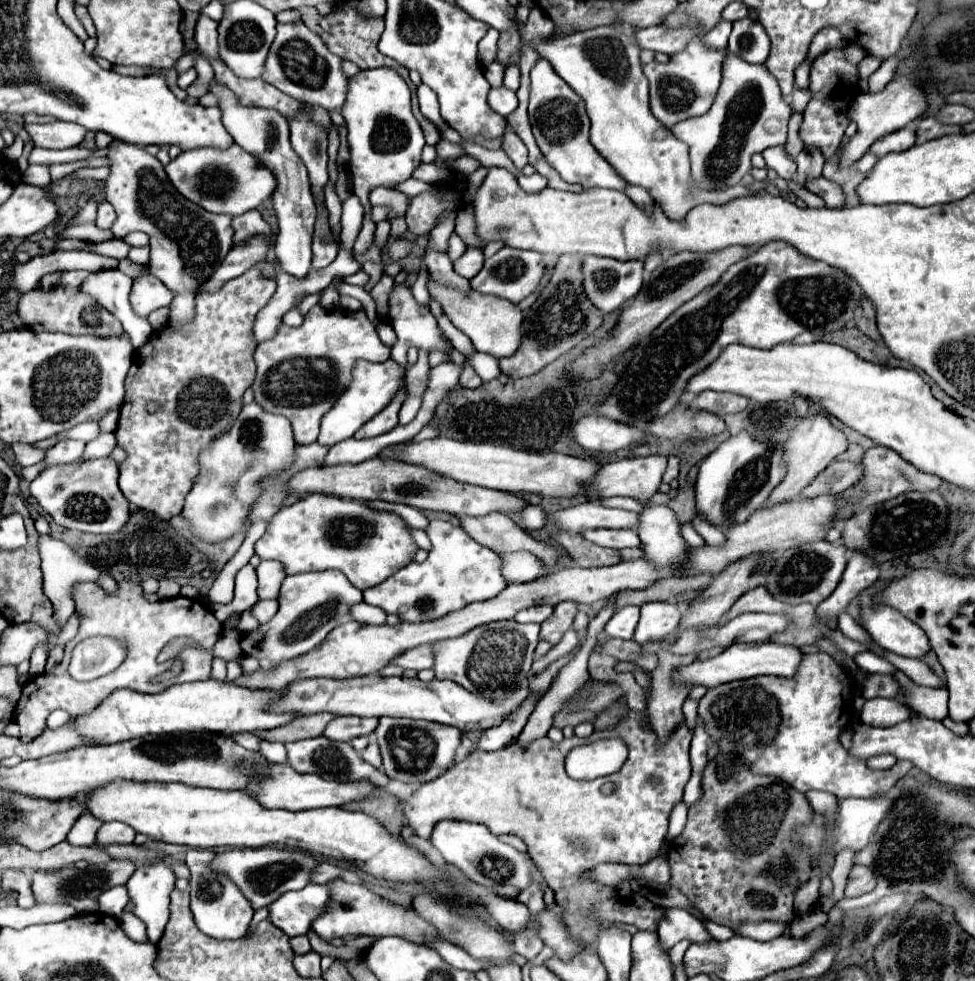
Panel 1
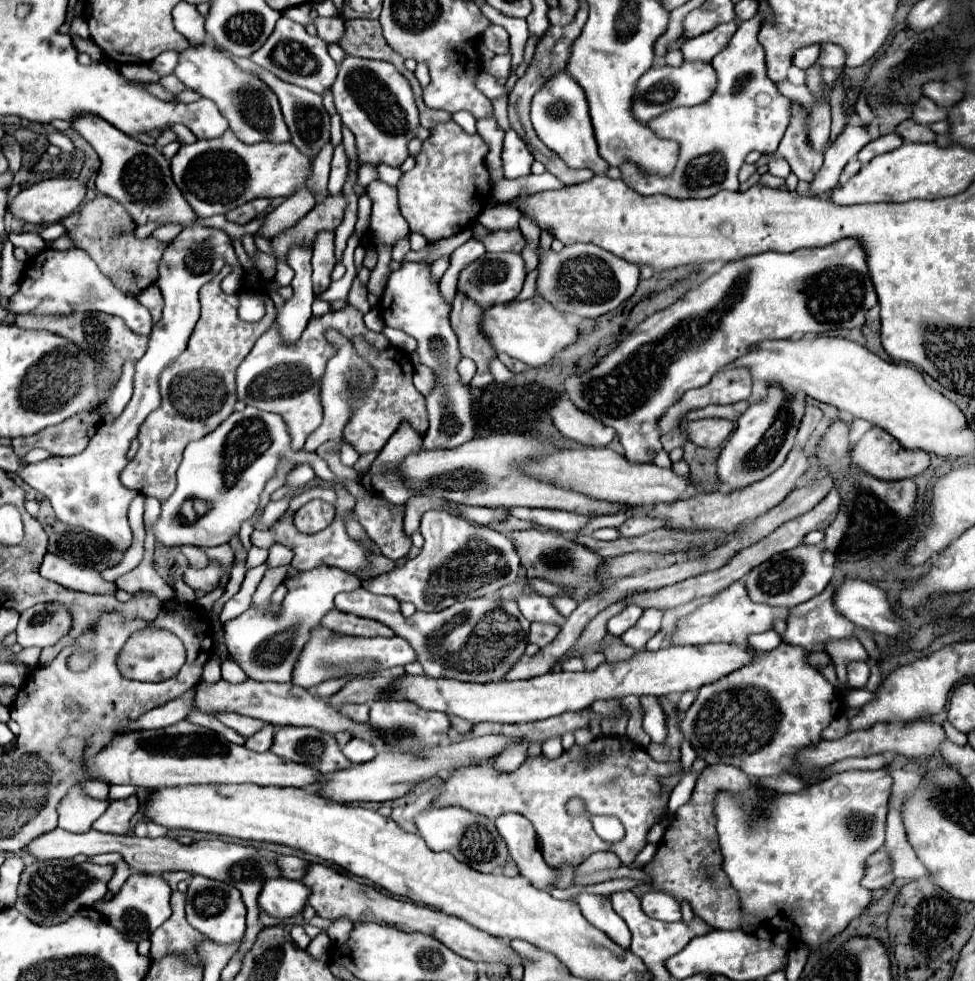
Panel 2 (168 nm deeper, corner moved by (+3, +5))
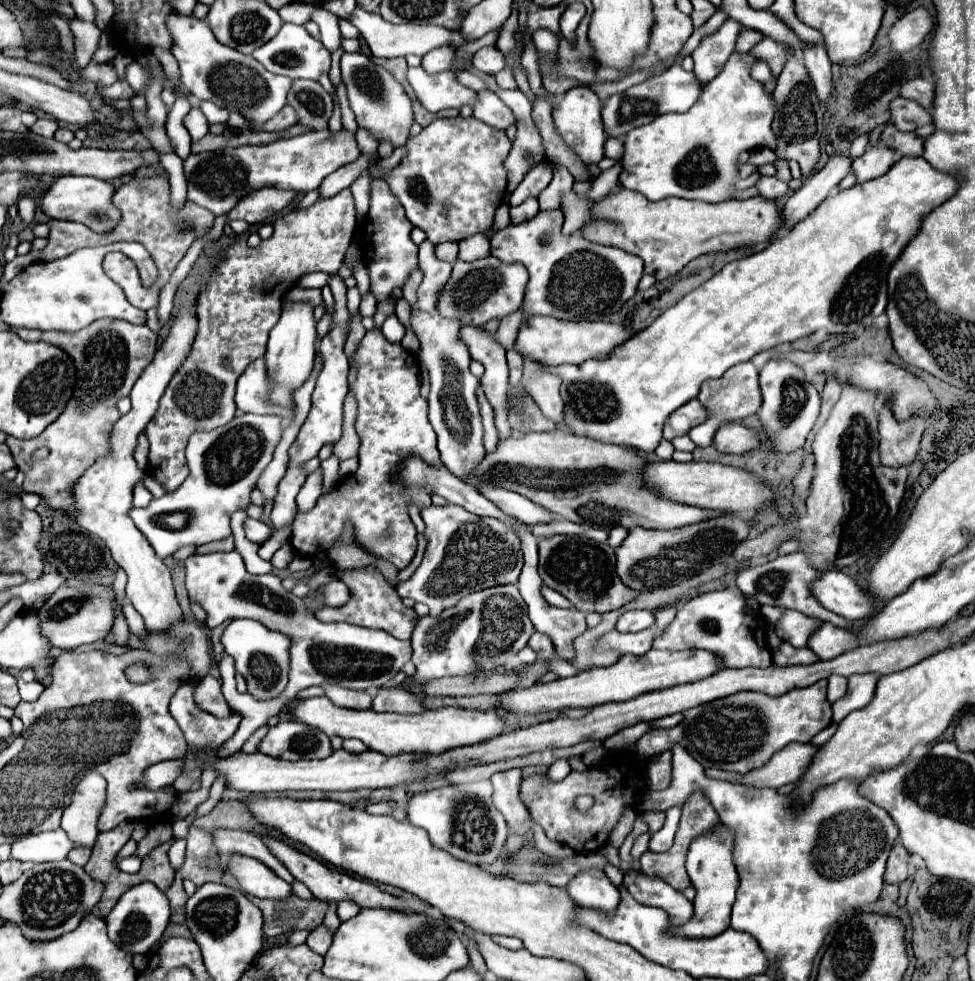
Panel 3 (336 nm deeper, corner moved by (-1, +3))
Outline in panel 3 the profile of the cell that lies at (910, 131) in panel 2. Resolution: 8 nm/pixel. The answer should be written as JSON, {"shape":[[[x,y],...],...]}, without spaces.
{"shape":[[[887,125],[883,135],[881,135],[881,143],[899,151],[901,155],[909,155],[909,157],[917,157],[923,153],[923,143],[925,139],[919,137],[917,133],[903,133],[897,131],[897,127]]]}

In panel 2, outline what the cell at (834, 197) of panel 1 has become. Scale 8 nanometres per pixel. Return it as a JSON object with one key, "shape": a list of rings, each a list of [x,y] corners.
{"shape":[[[791,103],[791,123],[777,149],[777,153],[791,165],[791,171],[803,181],[811,181],[823,165],[823,153],[809,145],[807,115],[809,111],[803,105]]]}

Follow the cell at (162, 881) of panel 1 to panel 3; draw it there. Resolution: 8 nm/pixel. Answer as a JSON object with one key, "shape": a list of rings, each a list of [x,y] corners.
{"shape":[[[141,883],[131,887],[125,895],[121,895],[117,905],[105,917],[105,923],[107,923],[109,939],[117,943],[123,951],[147,953],[161,939],[169,923],[169,917],[171,917],[171,907],[167,895],[161,893],[161,889],[157,889],[153,883]]]}

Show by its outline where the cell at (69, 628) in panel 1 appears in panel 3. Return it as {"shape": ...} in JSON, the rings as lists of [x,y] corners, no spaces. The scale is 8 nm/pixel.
{"shape":[[[139,483],[133,491],[133,505],[135,507],[147,507],[151,499],[153,499],[153,495],[143,487],[143,483]]]}

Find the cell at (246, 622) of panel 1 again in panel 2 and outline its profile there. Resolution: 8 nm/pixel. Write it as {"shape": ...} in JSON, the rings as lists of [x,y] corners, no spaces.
{"shape":[[[279,543],[271,545],[271,549],[269,549],[269,559],[267,559],[269,567],[277,567],[277,565],[289,565],[289,563],[291,563],[291,559],[293,559],[293,551],[291,551],[289,547],[279,545]]]}

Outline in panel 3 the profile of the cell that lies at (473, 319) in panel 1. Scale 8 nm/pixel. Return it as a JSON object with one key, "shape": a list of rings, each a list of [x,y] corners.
{"shape":[[[531,315],[521,325],[517,343],[513,349],[527,359],[533,359],[541,365],[565,365],[565,363],[583,363],[587,359],[603,359],[611,349],[627,341],[633,333],[625,331],[621,325],[603,323],[603,321],[561,321],[555,317]]]}

